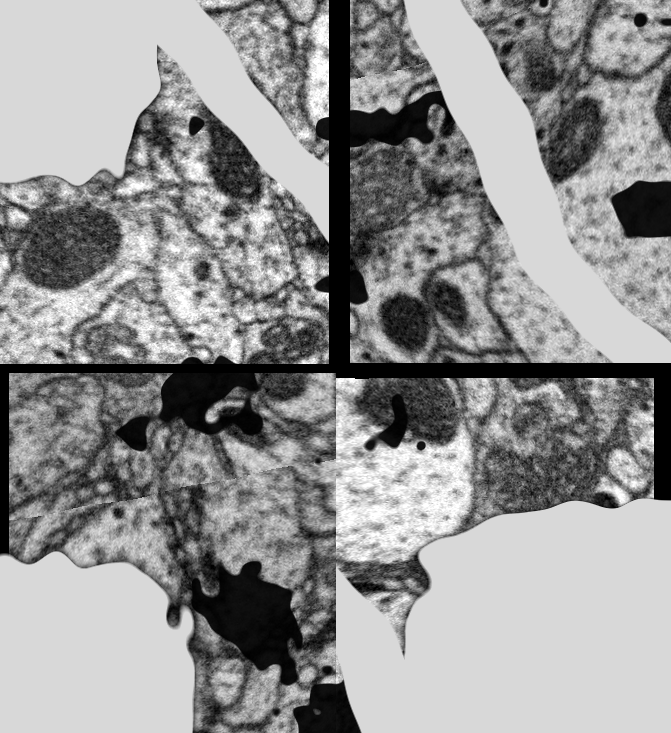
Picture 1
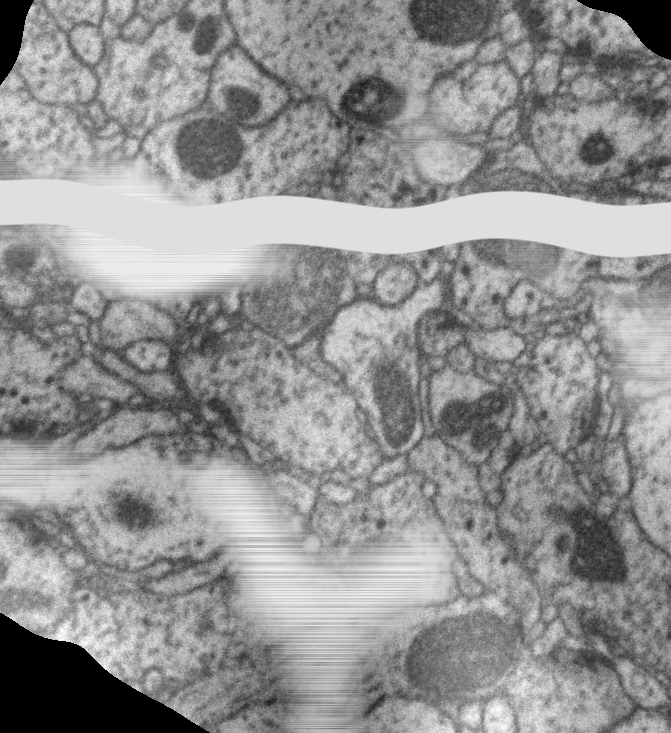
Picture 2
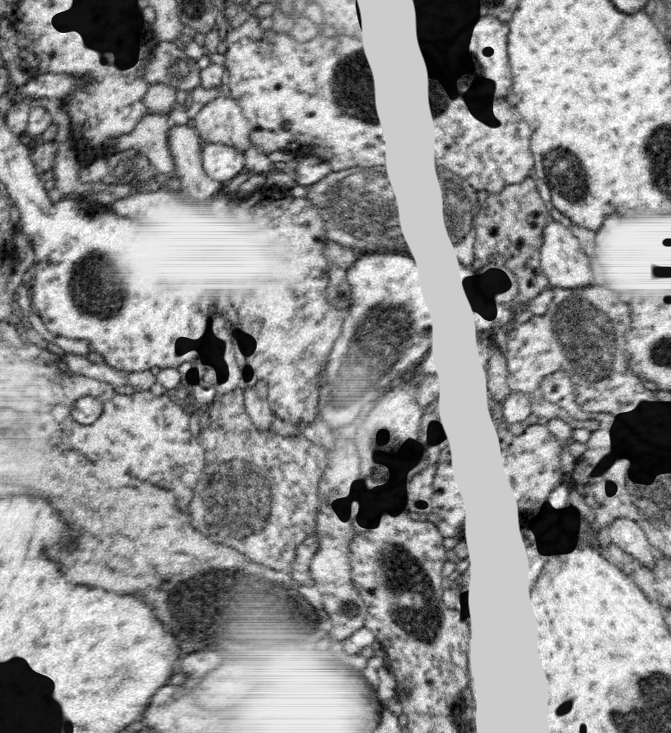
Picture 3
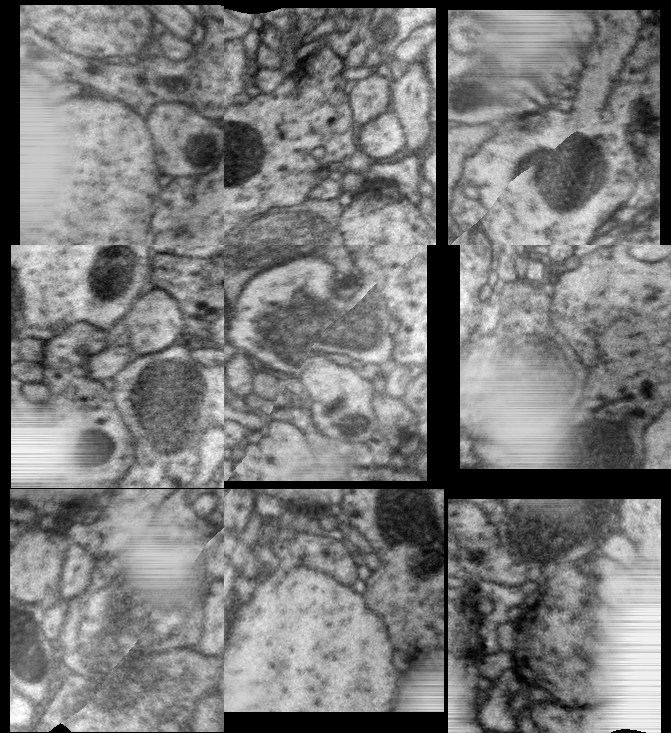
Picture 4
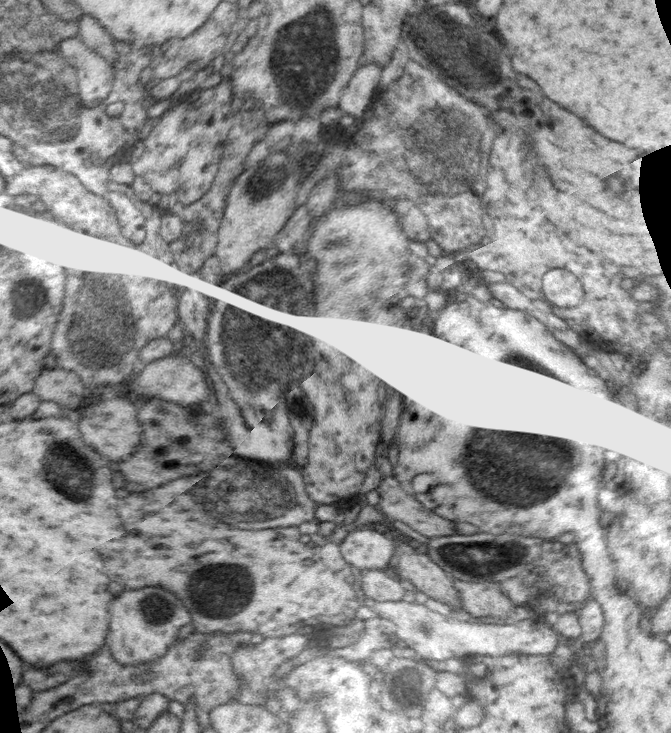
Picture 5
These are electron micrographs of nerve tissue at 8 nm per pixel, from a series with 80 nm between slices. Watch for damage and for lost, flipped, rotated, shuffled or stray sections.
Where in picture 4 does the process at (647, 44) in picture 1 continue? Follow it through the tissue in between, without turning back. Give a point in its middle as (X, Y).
(83, 339)

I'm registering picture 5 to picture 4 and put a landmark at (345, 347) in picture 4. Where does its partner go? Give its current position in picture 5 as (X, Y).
(262, 273)

